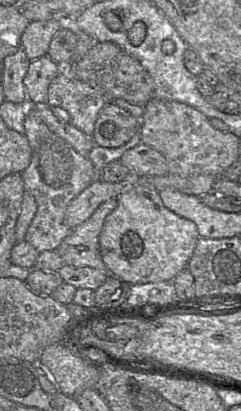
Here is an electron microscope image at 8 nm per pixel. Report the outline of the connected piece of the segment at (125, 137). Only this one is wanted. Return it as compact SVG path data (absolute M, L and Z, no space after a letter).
M114 102L106 103L97 117L93 142L104 148L118 148L140 133L141 119Z

